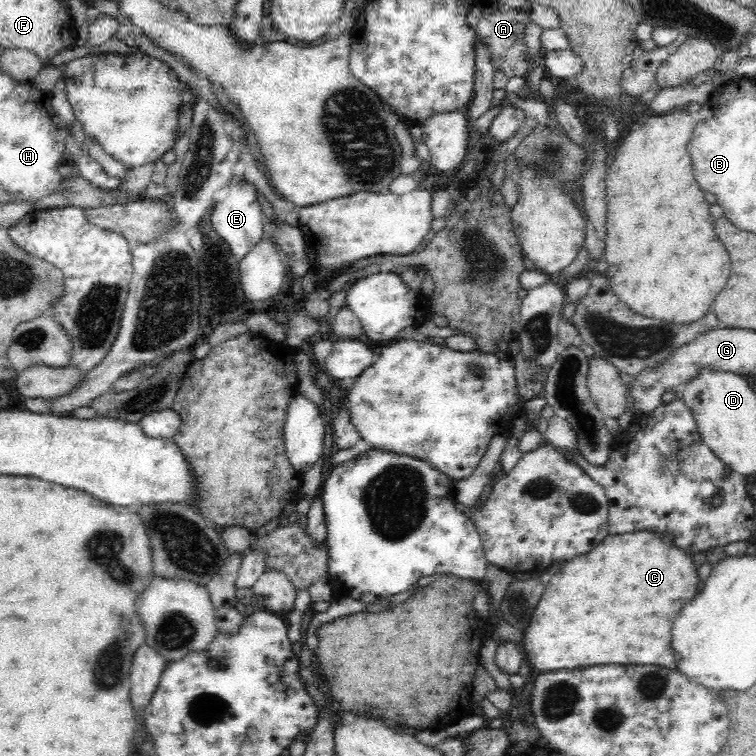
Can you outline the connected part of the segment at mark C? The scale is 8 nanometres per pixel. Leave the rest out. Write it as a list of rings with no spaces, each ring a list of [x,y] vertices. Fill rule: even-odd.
[[[630,532],[630,534],[617,534],[605,536],[606,540],[602,540],[592,550],[586,552],[584,556],[566,561],[564,572],[554,576],[548,584],[546,590],[542,594],[542,600],[536,608],[536,614],[532,616],[532,626],[526,630],[526,658],[532,662],[534,668],[538,668],[540,672],[556,671],[556,668],[576,668],[576,666],[588,666],[588,664],[660,664],[666,668],[674,668],[674,664],[678,664],[678,656],[674,656],[674,648],[670,648],[670,628],[674,624],[674,620],[678,618],[678,612],[690,602],[694,600],[694,596],[698,594],[698,570],[692,562],[692,556],[688,552],[680,548],[674,548],[674,543],[670,544],[666,540],[666,535],[658,532]]]

